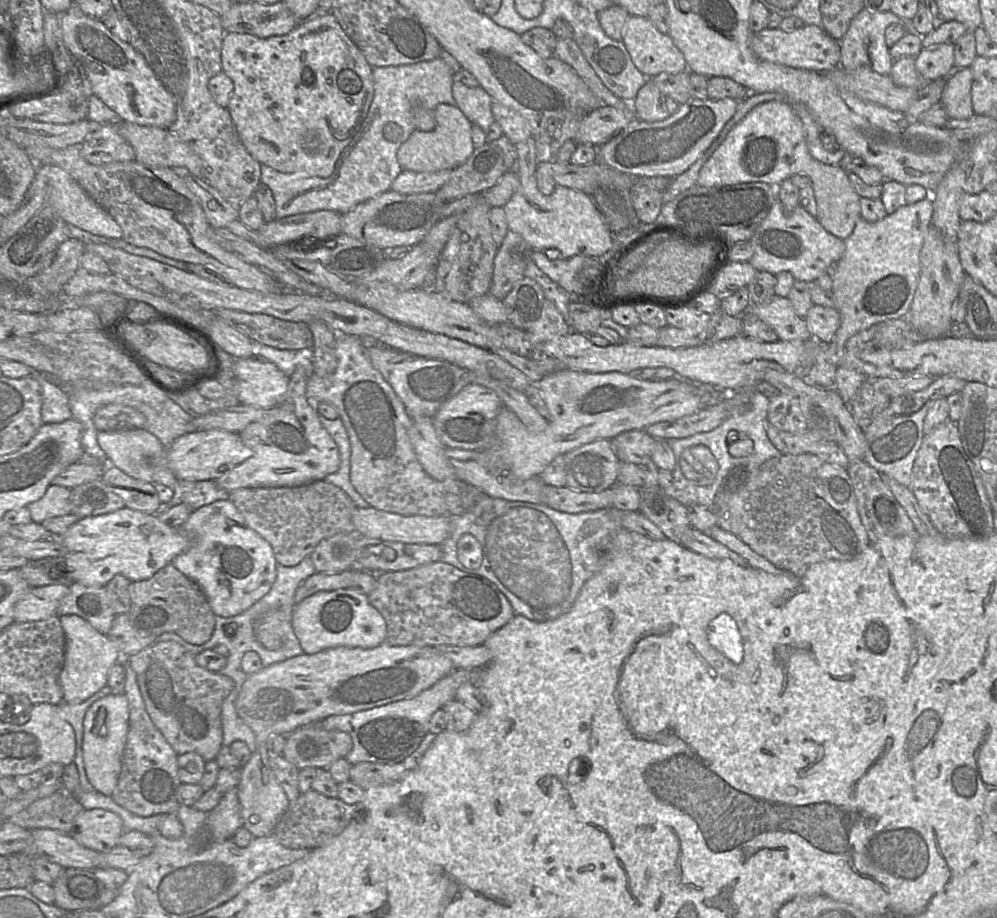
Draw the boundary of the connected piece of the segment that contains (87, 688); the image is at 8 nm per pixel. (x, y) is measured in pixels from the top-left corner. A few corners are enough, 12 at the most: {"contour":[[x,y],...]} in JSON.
{"contour":[[82,617],[59,620],[66,642],[63,702],[107,685],[123,656]]}

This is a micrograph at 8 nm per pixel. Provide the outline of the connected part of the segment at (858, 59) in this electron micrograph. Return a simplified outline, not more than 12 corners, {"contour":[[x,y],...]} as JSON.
{"contour":[[864,8],[840,43],[840,67],[890,75],[890,24],[914,32],[911,20]]}

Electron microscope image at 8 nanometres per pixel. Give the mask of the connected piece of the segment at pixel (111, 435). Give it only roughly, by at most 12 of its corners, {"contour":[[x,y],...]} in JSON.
{"contour":[[145,429],[98,432],[107,464],[172,490],[165,447]]}

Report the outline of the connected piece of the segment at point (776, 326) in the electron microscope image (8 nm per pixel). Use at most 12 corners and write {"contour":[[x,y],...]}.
{"contour":[[774,295],[763,305],[751,304],[754,313],[782,341],[813,338],[805,318],[787,297]]}

